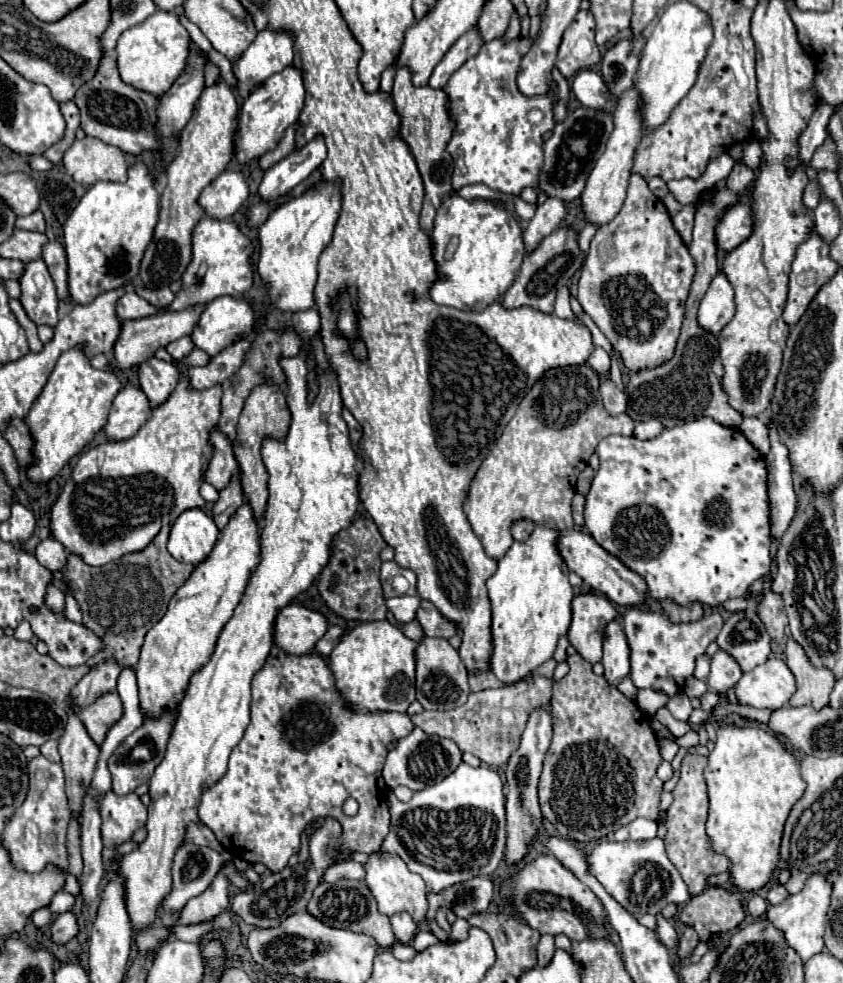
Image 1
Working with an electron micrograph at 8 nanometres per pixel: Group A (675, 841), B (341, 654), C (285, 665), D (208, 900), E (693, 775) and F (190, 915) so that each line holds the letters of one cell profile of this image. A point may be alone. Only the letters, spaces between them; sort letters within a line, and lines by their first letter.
A E
B
C
D F

